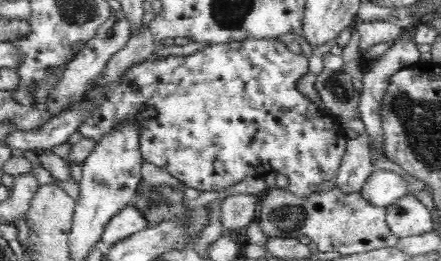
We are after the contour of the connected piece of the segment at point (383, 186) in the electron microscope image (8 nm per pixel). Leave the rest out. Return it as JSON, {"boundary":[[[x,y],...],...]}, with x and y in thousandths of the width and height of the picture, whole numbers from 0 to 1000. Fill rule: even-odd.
{"boundary":[[[853,651],[837,693],[828,701],[819,743],[828,766],[841,766],[841,782],[850,789],[878,793],[891,785],[896,770],[923,755],[930,713],[923,713],[923,693],[914,678],[905,678],[900,663],[887,655]]]}

